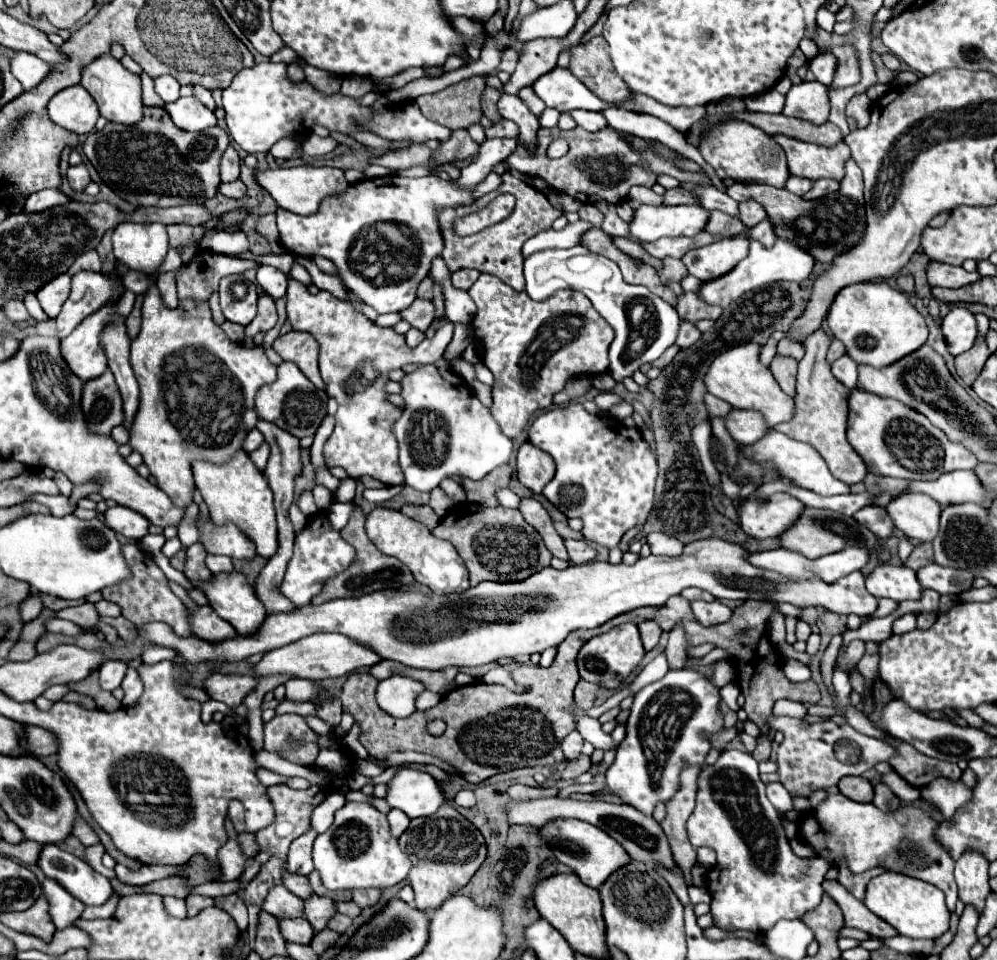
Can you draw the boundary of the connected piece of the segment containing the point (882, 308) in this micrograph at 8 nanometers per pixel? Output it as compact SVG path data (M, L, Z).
M885 281L843 287L837 293L837 299L833 299L833 307L829 309L825 321L833 335L843 341L847 355L853 361L871 367L891 365L893 361L919 349L929 335L923 315L909 303L907 295L899 289L893 289Z

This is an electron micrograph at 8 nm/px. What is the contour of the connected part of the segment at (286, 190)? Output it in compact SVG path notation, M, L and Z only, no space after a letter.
M301 165L301 167L291 167L291 169L267 169L267 171L257 171L257 181L261 187L265 187L273 199L277 201L279 207L293 211L297 215L313 215L319 211L321 201L333 195L341 195L349 187L345 173L335 167L313 167L313 165Z

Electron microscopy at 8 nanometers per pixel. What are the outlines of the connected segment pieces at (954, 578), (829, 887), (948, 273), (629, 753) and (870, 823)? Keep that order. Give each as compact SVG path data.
M931 563L927 567L921 567L917 571L917 579L923 589L933 589L941 595L953 593L959 595L963 591L971 589L973 575L961 569L951 569L951 567L941 567L937 563Z
M825 879L821 887L841 907L845 927L861 929L861 931L869 933L871 937L893 937L893 935L897 935L897 931L893 931L893 927L889 927L889 923L885 923L883 919L877 919L877 915L873 915L861 901L857 901L841 883Z
M929 261L927 265L927 283L929 287L965 287L973 281L977 281L981 275L979 273L967 273L963 267L953 267L937 261Z
M677 669L669 671L663 679L649 683L643 687L633 701L627 727L625 727L625 739L617 749L617 757L613 765L607 769L607 787L619 795L627 805L633 805L635 809L651 815L655 803L665 803L677 793L679 787L679 775L685 765L699 765L705 767L705 757L711 749L709 735L715 735L717 731L723 731L723 713L719 709L721 695L719 689L711 683L711 679L699 671L693 669Z
M829 793L801 819L799 835L803 843L813 847L817 857L829 863L829 867L839 867L843 857L853 873L885 867L885 871L911 875L939 887L947 897L949 911L953 911L957 901L957 885L953 879L955 861L949 859L949 851L945 851L945 847L933 839L937 825L939 823L929 813L911 805L883 813L881 809L873 807L873 803L857 803L841 793Z

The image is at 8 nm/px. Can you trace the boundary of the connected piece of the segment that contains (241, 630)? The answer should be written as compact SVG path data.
M241 573L213 575L201 589L215 613L229 621L239 635L255 635L261 629L267 611L261 599L257 599L253 585L249 585Z

